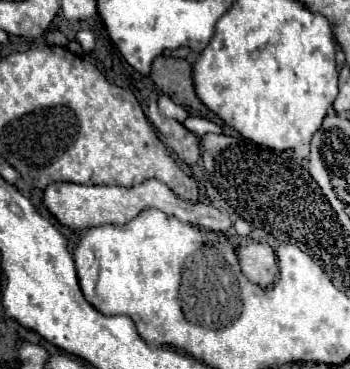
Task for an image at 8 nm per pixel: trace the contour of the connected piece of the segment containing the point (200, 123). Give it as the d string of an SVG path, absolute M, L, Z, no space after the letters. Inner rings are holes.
M191 116L191 118L187 118L185 120L185 128L187 130L191 130L195 136L205 136L205 134L209 134L209 132L213 132L213 134L223 134L223 128L221 126L217 126L215 122L211 122L211 120L207 120L207 118L195 118L195 116Z

